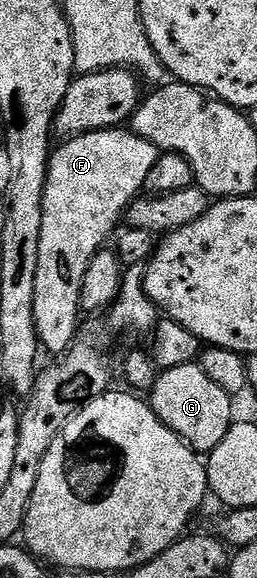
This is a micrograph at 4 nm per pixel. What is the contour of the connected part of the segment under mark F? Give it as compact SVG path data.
M127 128L77 134L62 144L64 146L52 153L51 160L47 164L41 216L41 245L37 251L37 284L33 288L35 331L39 337L40 347L46 353L48 350L51 356L65 353L74 342L75 333L81 325L79 314L81 315L83 304L85 272L93 256L108 245L109 239L124 221L128 206L140 197L145 176L149 176L153 164L157 164L161 153L152 142L131 133Z

